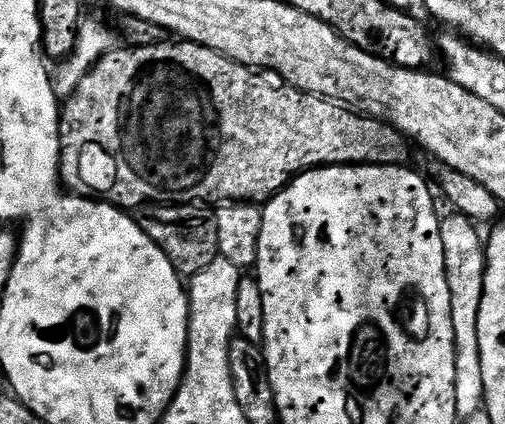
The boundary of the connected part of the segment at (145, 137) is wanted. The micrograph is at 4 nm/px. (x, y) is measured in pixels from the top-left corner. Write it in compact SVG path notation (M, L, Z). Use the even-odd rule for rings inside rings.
M168 42L157 46L119 46L100 58L81 78L77 90L72 96L66 97L59 118L59 146L61 159L57 169L63 175L62 183L72 193L100 202L113 204L124 210L134 210L145 204L194 204L196 202L266 202L286 188L301 172L310 168L326 168L329 164L382 164L384 166L403 166L411 156L412 145L402 132L392 124L382 124L371 116L365 116L346 104L338 104L335 100L326 100L324 96L314 96L308 92L297 90L292 84L284 84L282 80L271 74L249 68L246 64L238 64L220 52L214 52L200 44L190 42Z

